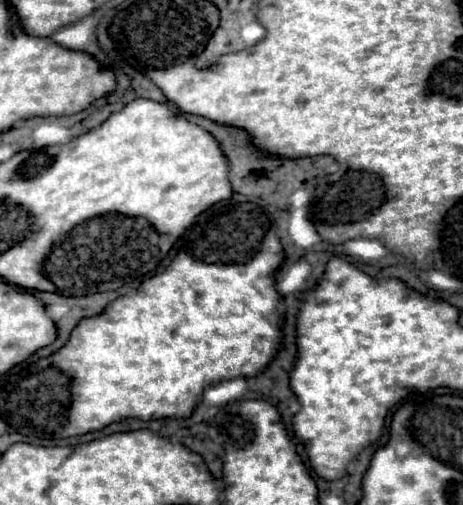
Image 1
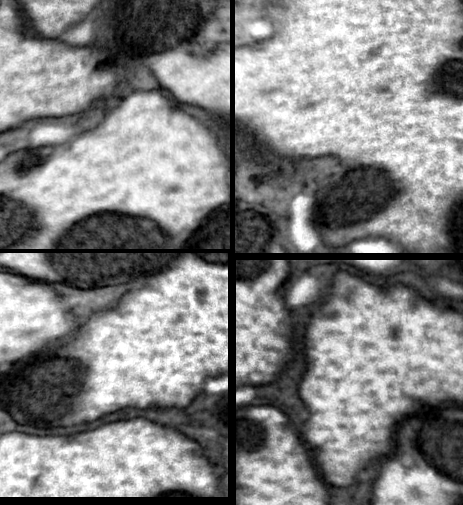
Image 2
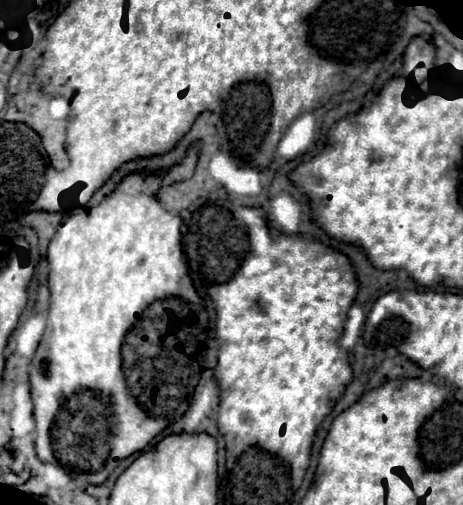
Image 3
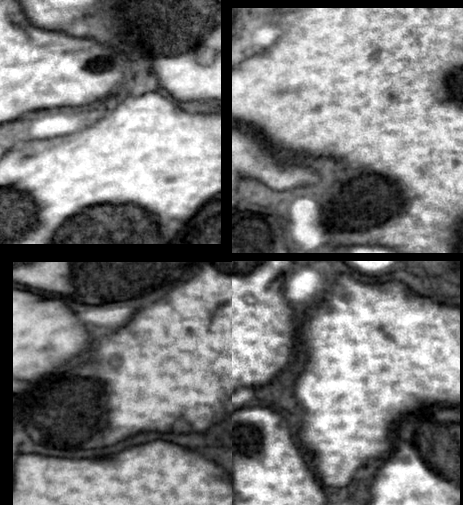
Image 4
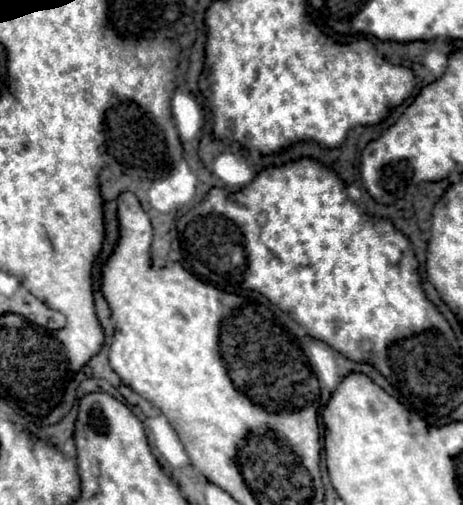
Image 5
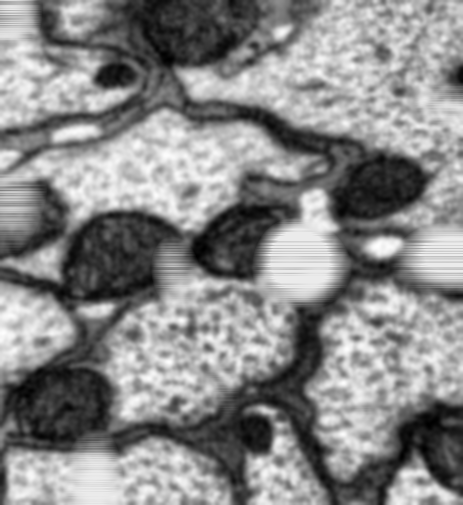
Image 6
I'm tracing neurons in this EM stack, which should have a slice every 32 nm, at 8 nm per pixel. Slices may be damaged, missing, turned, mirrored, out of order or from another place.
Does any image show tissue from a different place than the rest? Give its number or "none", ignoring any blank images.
none

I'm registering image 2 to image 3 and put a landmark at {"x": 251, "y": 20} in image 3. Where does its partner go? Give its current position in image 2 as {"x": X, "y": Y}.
{"x": 443, "y": 144}

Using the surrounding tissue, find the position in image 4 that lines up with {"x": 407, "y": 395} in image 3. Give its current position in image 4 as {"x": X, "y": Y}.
{"x": 214, "y": 488}

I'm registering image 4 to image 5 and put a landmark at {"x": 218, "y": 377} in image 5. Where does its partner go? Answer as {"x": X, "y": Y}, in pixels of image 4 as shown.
{"x": 106, "y": 193}

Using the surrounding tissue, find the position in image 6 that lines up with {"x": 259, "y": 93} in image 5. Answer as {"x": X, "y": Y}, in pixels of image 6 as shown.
{"x": 373, "y": 332}

